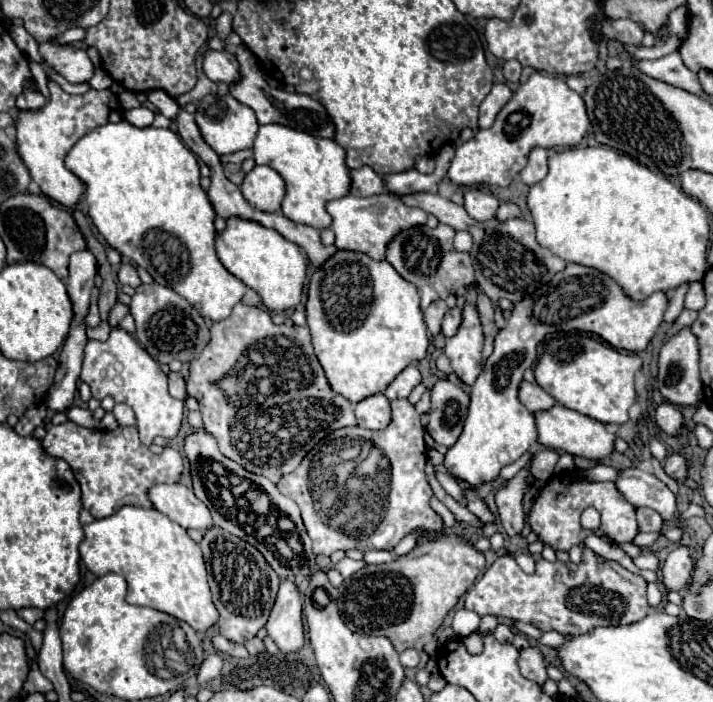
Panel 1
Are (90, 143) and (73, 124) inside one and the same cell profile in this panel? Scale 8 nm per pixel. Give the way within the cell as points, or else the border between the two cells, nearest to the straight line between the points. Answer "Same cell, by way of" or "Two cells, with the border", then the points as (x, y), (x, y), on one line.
Two cells, with the border (84, 198), (86, 192), (85, 183), (65, 166), (67, 154), (85, 134), (89, 134), (95, 128), (105, 126), (109, 122), (117, 123), (124, 119)

